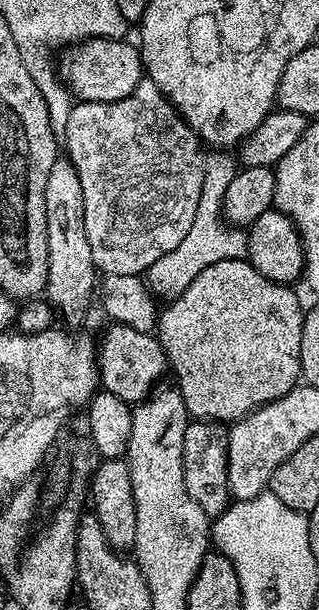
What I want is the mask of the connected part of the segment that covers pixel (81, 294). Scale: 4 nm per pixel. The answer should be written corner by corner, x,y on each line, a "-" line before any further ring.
56,158
45,181
45,222
49,242
49,270
45,296
71,324
79,324
91,304
91,291
97,288
93,249
85,235
85,206
81,198
81,178
66,158

